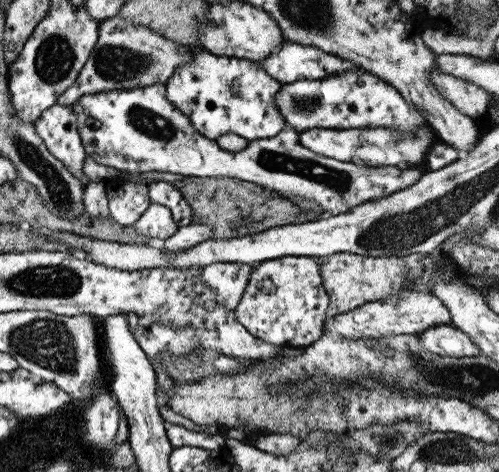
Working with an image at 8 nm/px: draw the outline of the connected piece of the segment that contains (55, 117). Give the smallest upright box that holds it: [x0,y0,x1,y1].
[34,103,90,188]

